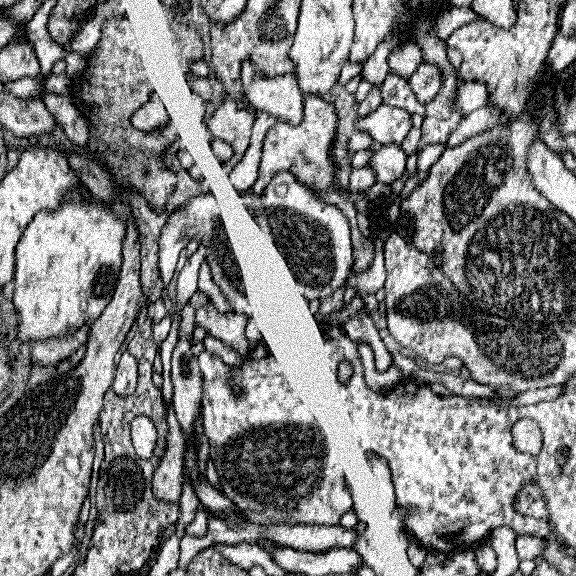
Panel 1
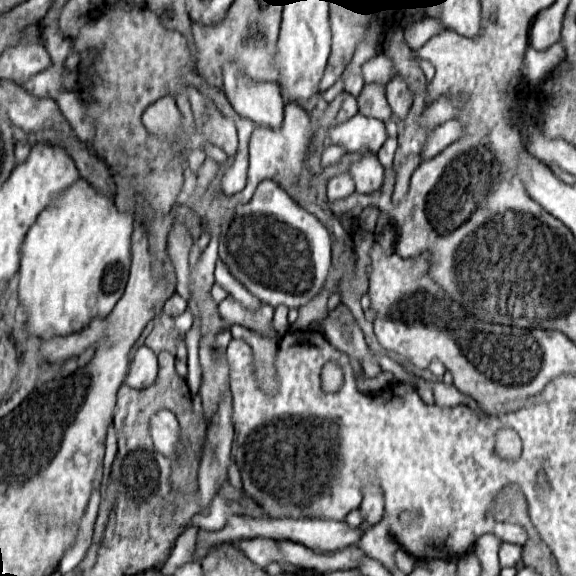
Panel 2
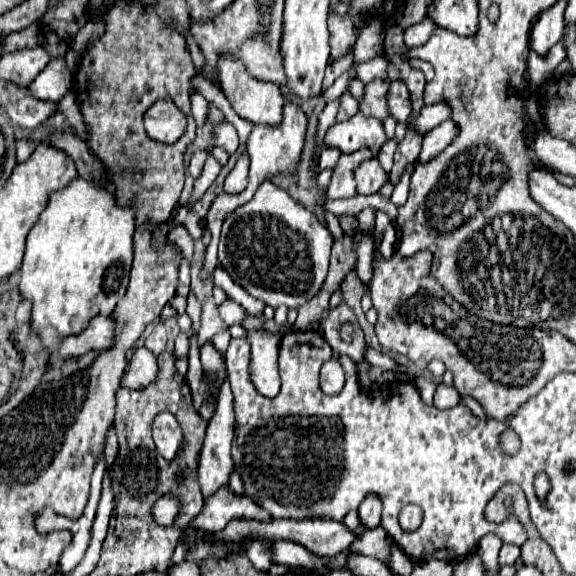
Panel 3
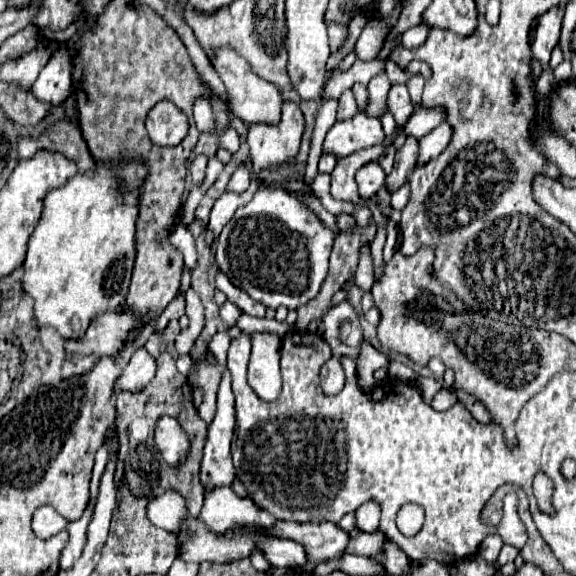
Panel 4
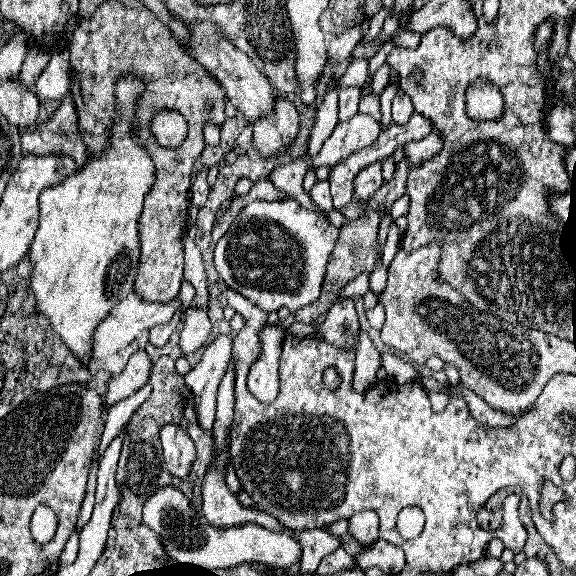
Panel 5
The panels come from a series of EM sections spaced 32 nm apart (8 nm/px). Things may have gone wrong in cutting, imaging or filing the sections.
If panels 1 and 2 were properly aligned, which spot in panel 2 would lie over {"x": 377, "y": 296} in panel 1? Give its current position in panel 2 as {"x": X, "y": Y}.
{"x": 361, "y": 302}

